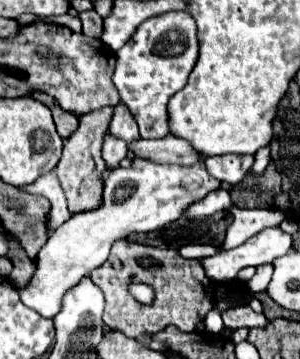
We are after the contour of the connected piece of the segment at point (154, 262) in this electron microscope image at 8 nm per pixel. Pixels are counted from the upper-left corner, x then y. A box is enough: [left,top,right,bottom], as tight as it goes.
[91,240,215,340]

